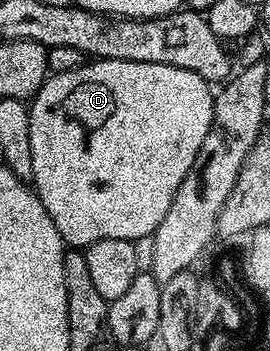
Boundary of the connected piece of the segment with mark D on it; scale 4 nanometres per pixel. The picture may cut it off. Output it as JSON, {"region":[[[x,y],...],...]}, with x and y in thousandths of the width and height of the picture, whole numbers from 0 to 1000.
{"region":[[[367,165],[322,174],[296,194],[233,211],[185,211],[163,242],[126,271],[107,293],[111,305],[111,373],[119,376],[119,519],[133,533],[133,550],[178,615],[207,638],[233,692],[259,707],[315,707],[356,695],[367,684],[474,684],[496,689],[515,678],[552,678],[570,652],[607,627],[622,593],[637,584],[637,558],[652,558],[652,536],[681,524],[681,501],[711,479],[741,422],[756,410],[756,387],[785,365],[793,339],[796,259],[781,236],[759,234],[726,205],[652,194],[622,182],[548,182],[504,171],[415,171],[411,165]]]}

